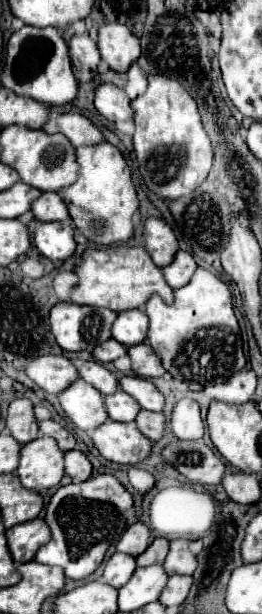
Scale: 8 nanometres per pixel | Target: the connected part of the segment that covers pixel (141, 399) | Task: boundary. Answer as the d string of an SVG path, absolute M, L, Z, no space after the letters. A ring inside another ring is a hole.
M124 375L118 379L118 385L122 391L126 391L128 395L132 395L142 409L148 411L162 411L164 405L164 397L162 393L154 387L152 381L142 379L142 377L134 377L134 375Z

